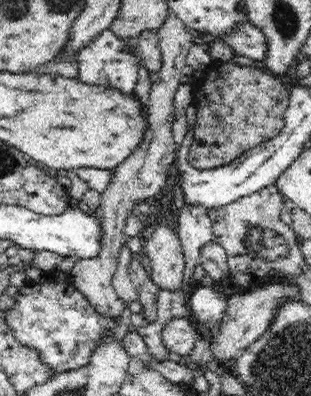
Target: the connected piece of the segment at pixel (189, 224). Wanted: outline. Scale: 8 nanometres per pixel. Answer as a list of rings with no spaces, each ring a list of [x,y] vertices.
[[[184,205],[177,219],[178,238],[186,258],[184,275],[192,278],[197,266],[201,265],[201,248],[213,241],[212,223],[203,205]]]

